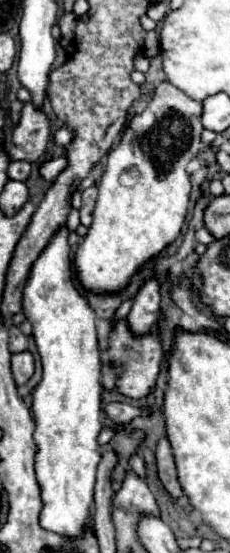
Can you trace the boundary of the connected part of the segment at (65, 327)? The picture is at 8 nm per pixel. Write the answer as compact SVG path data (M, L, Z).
M63 227L33 263L23 291L23 313L33 325L43 363L43 379L33 391L31 407L37 445L35 475L43 501L39 525L63 537L81 537L91 517L95 471L101 461L97 437L103 429L103 385L95 313L73 285L67 235Z

